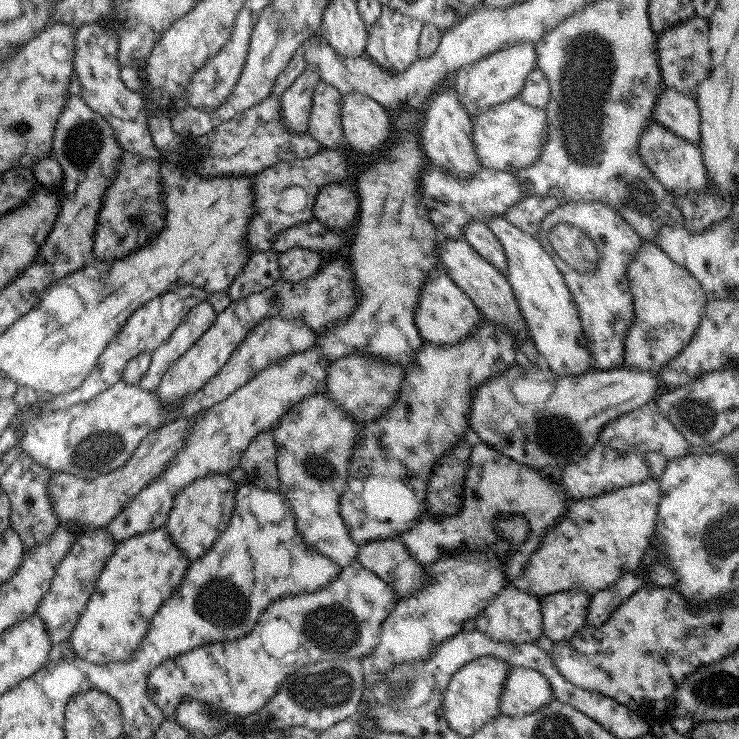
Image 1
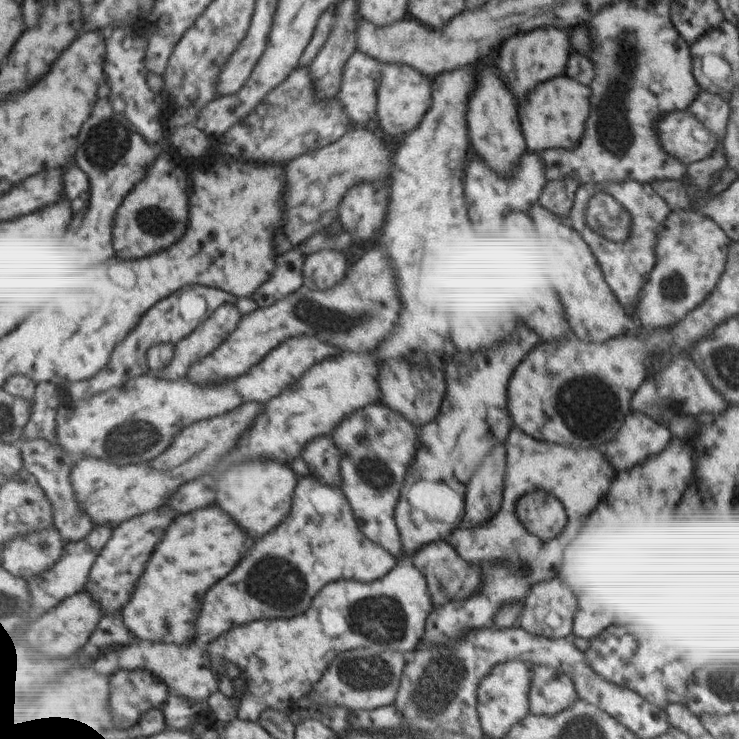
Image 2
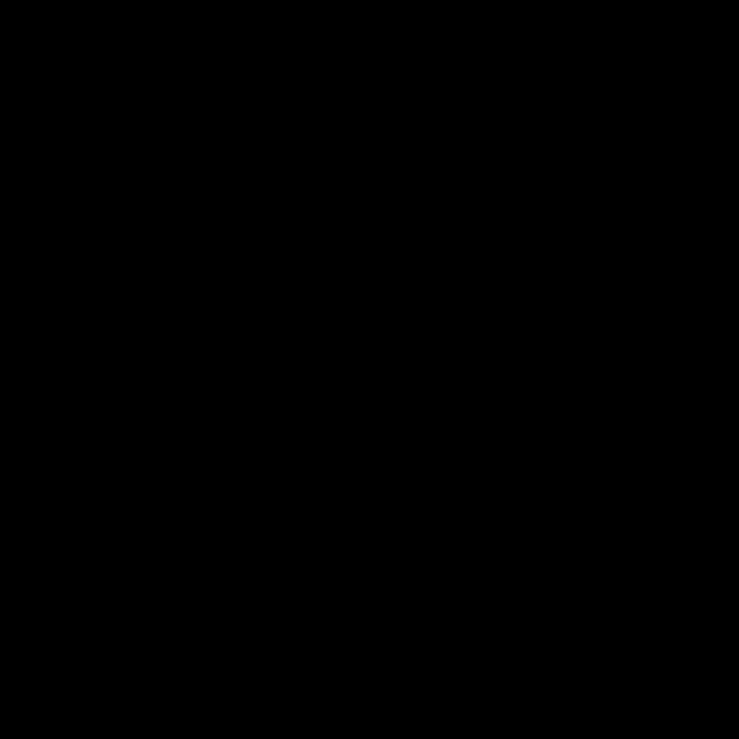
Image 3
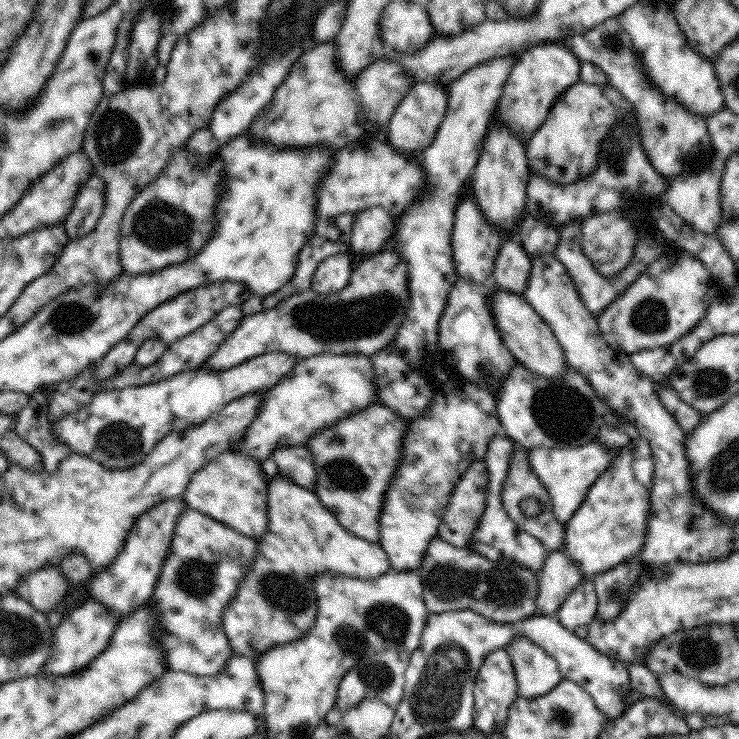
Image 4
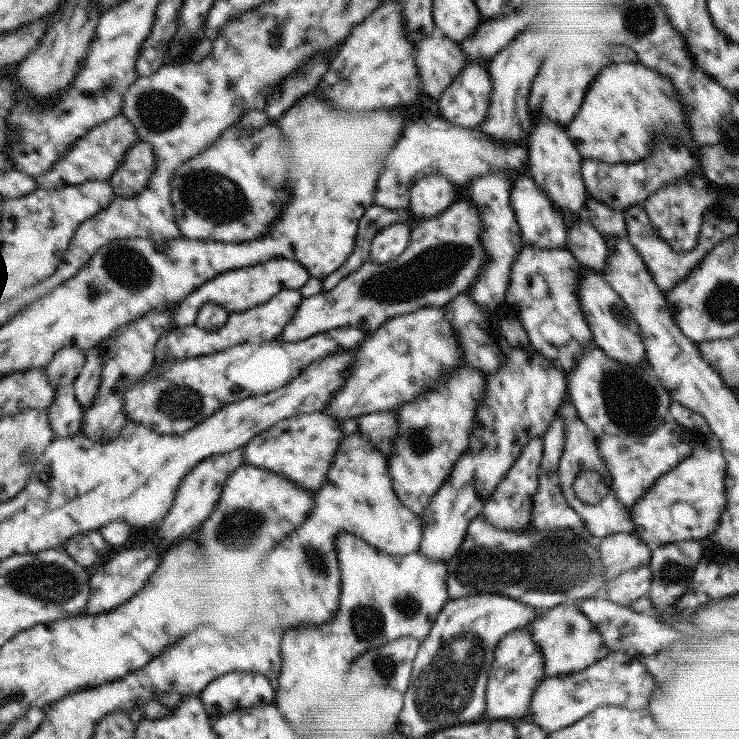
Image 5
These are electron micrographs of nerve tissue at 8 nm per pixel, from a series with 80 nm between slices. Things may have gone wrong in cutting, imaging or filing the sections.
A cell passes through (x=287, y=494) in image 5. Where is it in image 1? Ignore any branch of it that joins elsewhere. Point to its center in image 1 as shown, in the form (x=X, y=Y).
(x=141, y=575)

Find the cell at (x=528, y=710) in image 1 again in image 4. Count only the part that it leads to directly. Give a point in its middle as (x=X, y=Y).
(x=535, y=672)

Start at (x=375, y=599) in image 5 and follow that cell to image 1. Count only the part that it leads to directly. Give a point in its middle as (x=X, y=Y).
(x=239, y=678)

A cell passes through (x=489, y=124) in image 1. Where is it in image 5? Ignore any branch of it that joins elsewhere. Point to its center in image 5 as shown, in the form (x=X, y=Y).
(x=630, y=100)

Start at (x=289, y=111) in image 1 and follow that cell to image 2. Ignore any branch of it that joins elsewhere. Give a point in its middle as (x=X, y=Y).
(x=328, y=68)

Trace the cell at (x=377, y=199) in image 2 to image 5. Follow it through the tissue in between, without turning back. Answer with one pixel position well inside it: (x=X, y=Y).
(x=433, y=195)

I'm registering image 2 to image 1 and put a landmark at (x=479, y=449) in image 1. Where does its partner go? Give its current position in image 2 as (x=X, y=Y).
(x=514, y=437)

